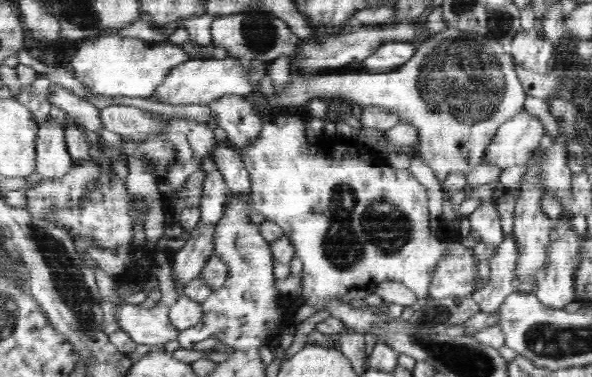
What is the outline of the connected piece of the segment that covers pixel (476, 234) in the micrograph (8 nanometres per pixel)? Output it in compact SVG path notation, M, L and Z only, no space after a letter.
M493 200L483 202L466 221L470 223L470 234L479 244L499 247L505 234L501 229L499 213Z

